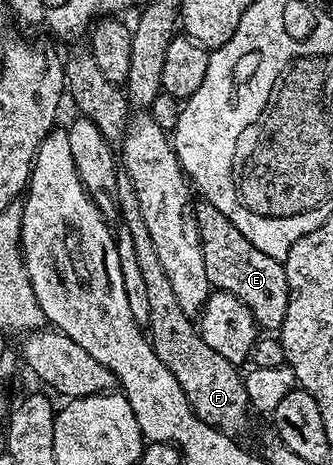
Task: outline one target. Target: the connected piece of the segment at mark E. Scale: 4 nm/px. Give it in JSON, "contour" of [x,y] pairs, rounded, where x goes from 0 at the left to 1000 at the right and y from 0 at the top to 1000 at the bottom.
{"contour":[[[616,434],[598,439],[595,449],[589,445],[580,449],[577,467],[592,482],[613,570],[634,613],[652,626],[682,628],[721,641],[721,649],[733,649],[733,658],[745,658],[745,667],[757,667],[763,690],[775,697],[778,708],[844,708],[853,675],[865,667],[865,598],[850,561],[805,555],[805,546],[793,546],[793,538],[769,538],[769,529],[757,529],[757,520],[745,520],[745,512],[733,512],[733,503],[721,503],[721,495],[709,495],[709,486],[697,486],[697,477],[685,469],[673,469],[673,460],[661,460],[661,452],[649,452],[649,443]]]}

